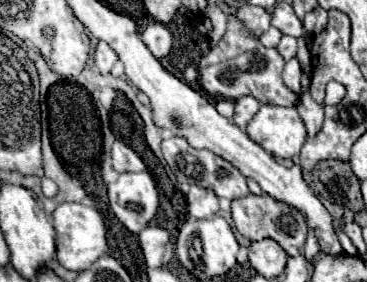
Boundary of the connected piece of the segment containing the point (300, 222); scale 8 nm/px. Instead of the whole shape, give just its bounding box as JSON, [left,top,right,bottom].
[231,194,307,256]

